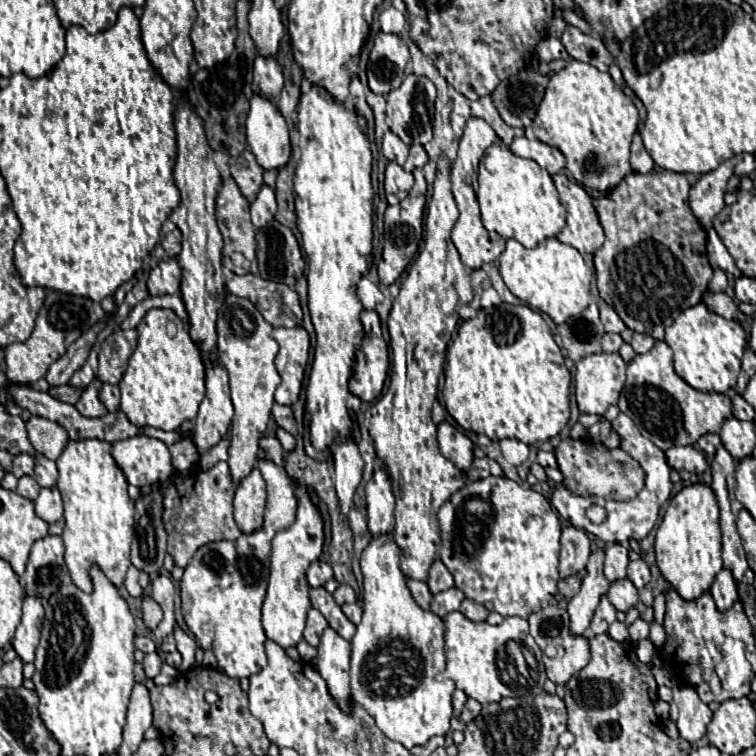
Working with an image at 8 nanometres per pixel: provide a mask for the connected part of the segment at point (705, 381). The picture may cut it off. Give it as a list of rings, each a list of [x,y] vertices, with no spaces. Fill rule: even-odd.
[[[698,304],[684,310],[674,324],[666,328],[664,342],[674,352],[676,374],[698,392],[726,394],[736,384],[746,348],[746,332],[736,320],[724,320],[722,316],[710,312],[704,304]]]

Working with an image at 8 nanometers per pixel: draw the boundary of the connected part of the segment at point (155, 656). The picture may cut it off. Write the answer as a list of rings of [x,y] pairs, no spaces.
[[[150,652],[150,654],[146,654],[144,656],[144,672],[146,672],[146,678],[154,678],[158,672],[160,672],[160,668],[162,668],[162,658],[160,658],[160,654],[158,652]]]

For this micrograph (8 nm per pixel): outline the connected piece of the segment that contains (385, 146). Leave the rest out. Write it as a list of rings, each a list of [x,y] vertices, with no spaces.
[[[386,132],[384,140],[382,140],[382,154],[390,160],[396,162],[400,166],[404,166],[406,158],[408,158],[408,146],[394,134],[394,132]]]

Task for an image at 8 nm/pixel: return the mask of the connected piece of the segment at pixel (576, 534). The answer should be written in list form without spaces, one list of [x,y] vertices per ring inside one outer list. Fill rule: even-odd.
[[[568,526],[562,530],[560,538],[560,576],[570,578],[586,568],[586,560],[590,558],[590,540],[586,532],[580,528]]]

